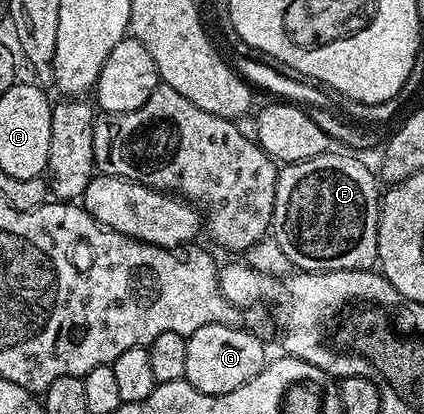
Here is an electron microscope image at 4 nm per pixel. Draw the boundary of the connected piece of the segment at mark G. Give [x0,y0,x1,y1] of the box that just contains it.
[186,322,268,394]

